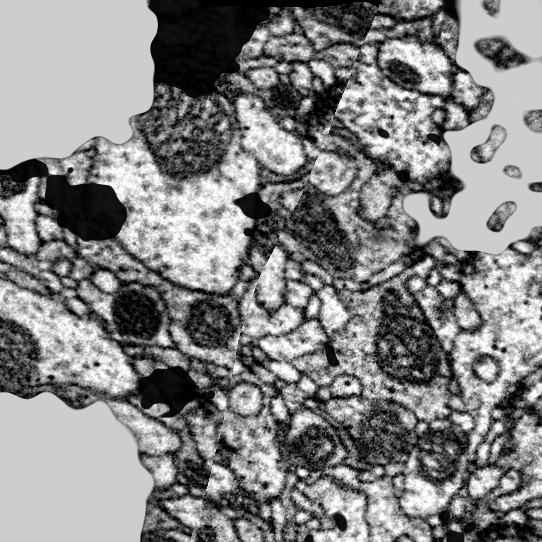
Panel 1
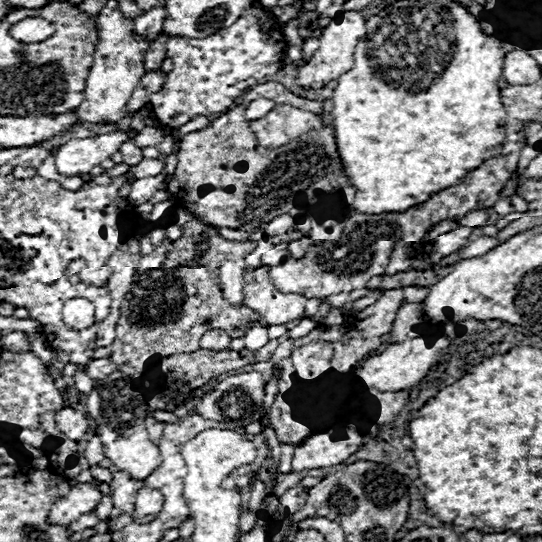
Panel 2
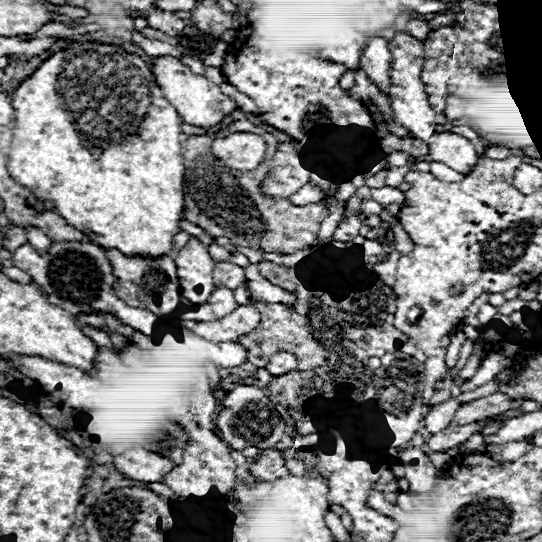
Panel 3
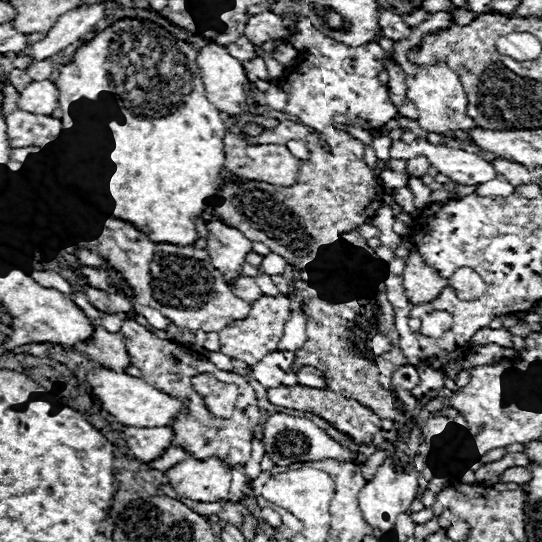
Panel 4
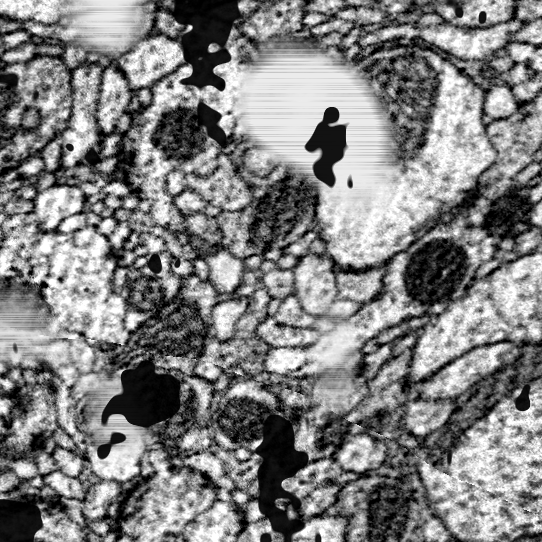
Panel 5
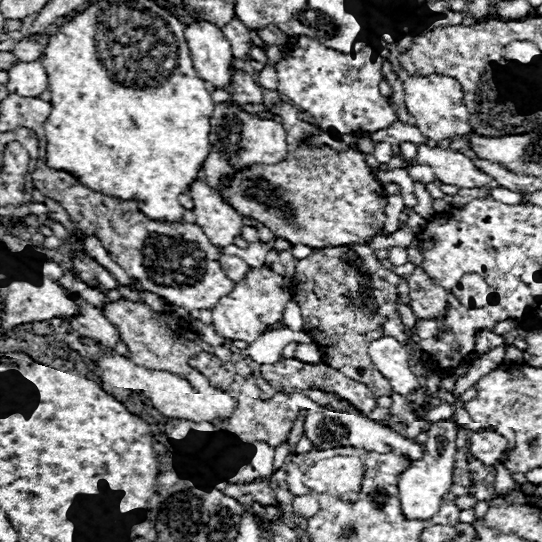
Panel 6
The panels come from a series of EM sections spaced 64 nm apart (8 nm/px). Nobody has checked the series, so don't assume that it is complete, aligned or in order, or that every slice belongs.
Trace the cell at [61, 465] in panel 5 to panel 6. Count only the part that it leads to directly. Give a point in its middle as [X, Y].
[482, 446]

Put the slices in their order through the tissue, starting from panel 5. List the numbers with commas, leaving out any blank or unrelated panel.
5, 3, 1, 2, 4, 6

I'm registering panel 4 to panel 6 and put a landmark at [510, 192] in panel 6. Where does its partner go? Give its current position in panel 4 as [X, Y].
[507, 185]

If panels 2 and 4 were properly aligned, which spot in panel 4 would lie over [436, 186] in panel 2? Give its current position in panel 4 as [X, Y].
[120, 221]

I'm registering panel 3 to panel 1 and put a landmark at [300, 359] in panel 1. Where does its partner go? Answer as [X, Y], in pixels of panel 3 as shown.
[235, 339]

